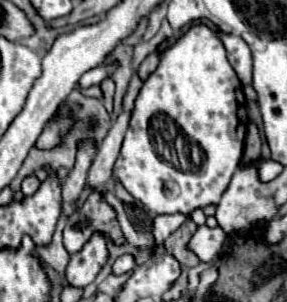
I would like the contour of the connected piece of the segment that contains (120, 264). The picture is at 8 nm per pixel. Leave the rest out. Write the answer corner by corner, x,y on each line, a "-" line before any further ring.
130,253
118,257
118,259
114,261
114,265
112,265
112,271
114,271
116,275
122,275
122,273
128,273
128,271
134,271
134,269
136,269
136,261
134,261
134,257
132,257

